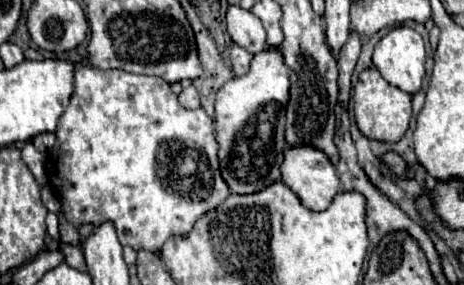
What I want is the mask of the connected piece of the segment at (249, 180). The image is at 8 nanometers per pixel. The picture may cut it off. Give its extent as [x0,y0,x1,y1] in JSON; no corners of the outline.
[215,48,291,194]

